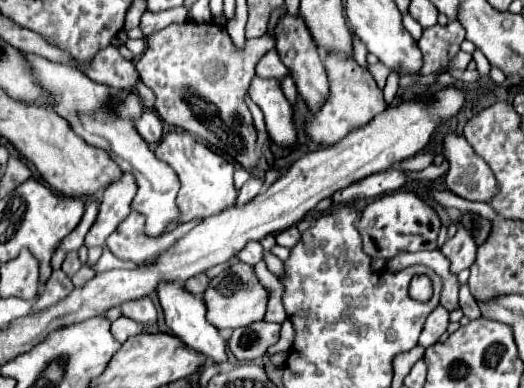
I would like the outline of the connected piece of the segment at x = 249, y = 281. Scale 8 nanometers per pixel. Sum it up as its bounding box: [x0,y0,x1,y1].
[204,262,270,330]

